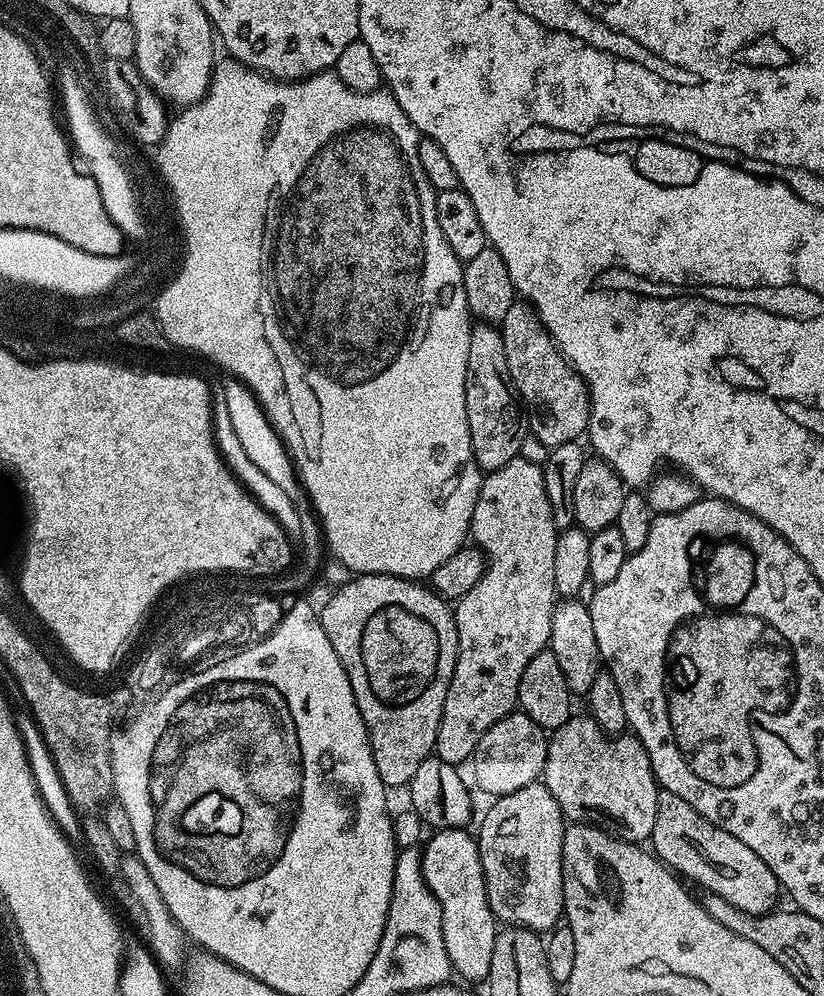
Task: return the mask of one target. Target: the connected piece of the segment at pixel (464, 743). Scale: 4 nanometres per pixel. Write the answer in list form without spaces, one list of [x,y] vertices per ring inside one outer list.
[[[518,455],[480,480],[470,536],[484,553],[488,568],[478,586],[454,604],[458,658],[434,749],[442,762],[460,766],[463,760],[471,761],[482,734],[517,707],[520,679],[530,658],[549,647],[552,612],[558,603],[554,586],[557,535],[541,465]]]

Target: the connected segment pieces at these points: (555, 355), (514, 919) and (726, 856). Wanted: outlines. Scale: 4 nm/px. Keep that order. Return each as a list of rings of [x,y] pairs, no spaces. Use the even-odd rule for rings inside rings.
[[[527,302],[514,303],[510,310],[506,310],[506,318],[498,321],[498,327],[502,346],[506,346],[510,378],[526,409],[531,439],[538,439],[549,450],[571,440],[579,441],[587,433],[592,410],[588,384],[576,373],[552,335],[545,330],[536,309]]]
[[[542,782],[527,784],[522,786],[522,790],[514,790],[505,796],[497,796],[491,803],[492,805],[485,810],[484,817],[480,820],[478,843],[480,845],[480,861],[484,871],[484,881],[486,882],[486,894],[488,895],[492,912],[496,915],[497,921],[505,922],[507,925],[530,928],[532,931],[541,934],[547,933],[561,923],[564,914],[564,879],[562,878],[562,842],[564,841],[564,830],[566,827],[564,811],[558,806],[554,794],[550,794],[550,790]]]
[[[661,791],[650,848],[685,881],[693,880],[694,883],[701,884],[706,888],[704,890],[720,895],[747,915],[762,917],[771,913],[777,907],[776,899],[782,896],[774,870],[770,870],[770,866],[766,866],[766,862],[762,862],[762,858],[758,858],[758,854],[754,854],[746,842],[738,842],[734,834],[702,818],[698,810],[694,810],[690,802],[682,802],[678,794]]]

